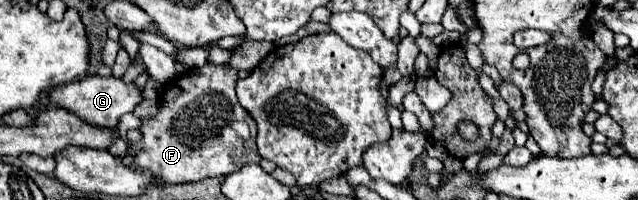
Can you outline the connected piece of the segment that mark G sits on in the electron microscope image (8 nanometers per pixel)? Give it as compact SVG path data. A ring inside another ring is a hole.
M88 75L84 79L72 81L68 85L58 85L50 93L50 101L62 109L74 111L80 119L100 125L100 127L116 127L124 113L134 111L136 105L144 101L142 89L136 83L124 83L122 77L102 77L102 75Z

